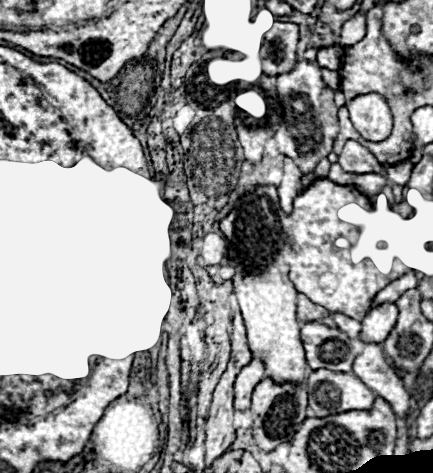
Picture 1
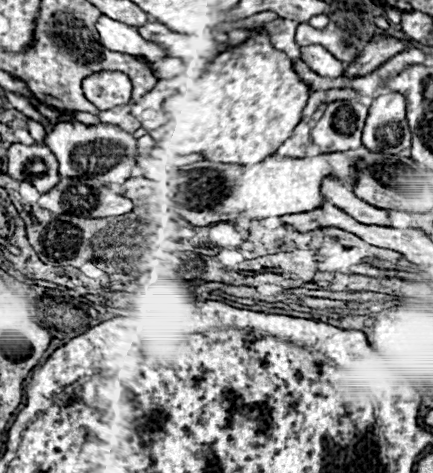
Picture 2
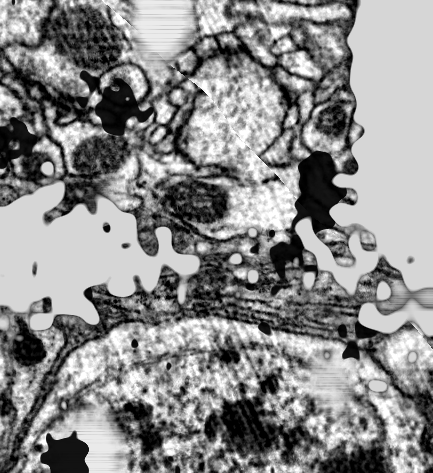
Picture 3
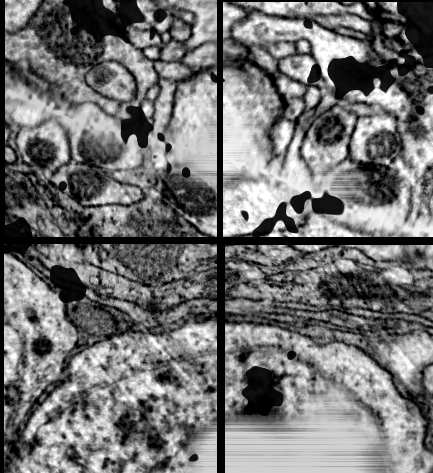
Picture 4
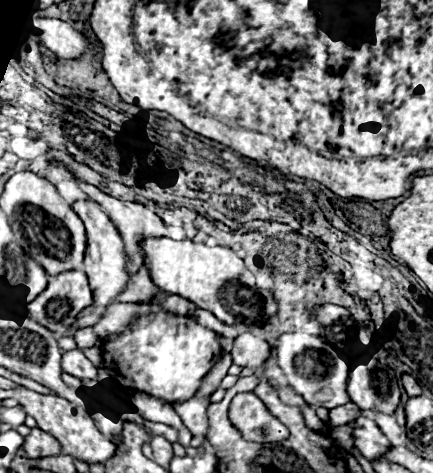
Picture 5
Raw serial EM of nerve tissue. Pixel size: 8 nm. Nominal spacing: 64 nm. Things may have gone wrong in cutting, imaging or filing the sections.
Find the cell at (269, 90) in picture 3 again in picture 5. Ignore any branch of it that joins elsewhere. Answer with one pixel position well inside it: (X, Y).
(165, 356)

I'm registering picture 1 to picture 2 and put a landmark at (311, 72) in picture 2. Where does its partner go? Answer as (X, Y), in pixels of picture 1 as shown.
(374, 309)

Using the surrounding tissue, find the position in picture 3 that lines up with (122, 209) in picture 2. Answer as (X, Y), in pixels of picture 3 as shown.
(137, 206)

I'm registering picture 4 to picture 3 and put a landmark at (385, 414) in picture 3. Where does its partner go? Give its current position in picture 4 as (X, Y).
(389, 416)

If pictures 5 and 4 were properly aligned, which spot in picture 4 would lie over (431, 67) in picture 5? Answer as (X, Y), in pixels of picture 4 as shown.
(99, 472)

